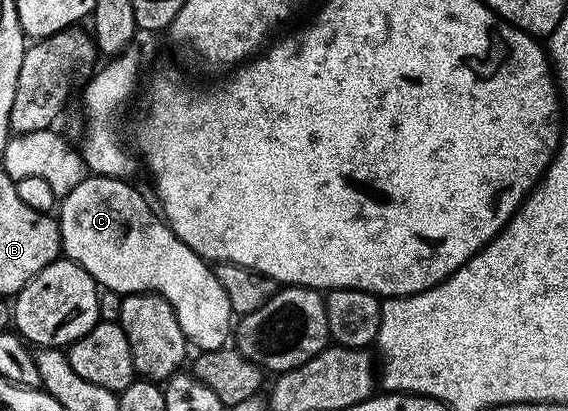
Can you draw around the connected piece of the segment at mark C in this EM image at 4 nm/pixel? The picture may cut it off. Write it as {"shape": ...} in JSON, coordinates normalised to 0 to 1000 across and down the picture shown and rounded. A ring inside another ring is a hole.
{"shape":[[[155,423],[134,457],[127,460],[120,474],[107,484],[100,504],[100,530],[104,538],[104,574],[111,589],[109,618],[116,628],[125,630],[130,640],[141,640],[150,657],[167,676],[167,686],[176,701],[204,708],[210,718],[246,718],[252,708],[262,708],[268,718],[282,718],[290,723],[290,732],[298,732],[298,742],[305,742],[305,762],[312,762],[312,781],[319,781],[319,800],[331,820],[343,815],[371,815],[377,805],[405,808],[410,796],[410,759],[403,742],[403,723],[396,723],[396,703],[389,703],[387,689],[382,684],[377,657],[368,647],[366,633],[357,630],[342,611],[333,606],[333,596],[326,596],[326,586],[319,586],[306,572],[301,555],[278,521],[266,516],[266,504],[259,496],[259,484],[222,436],[204,436],[199,426],[171,426]]]}

